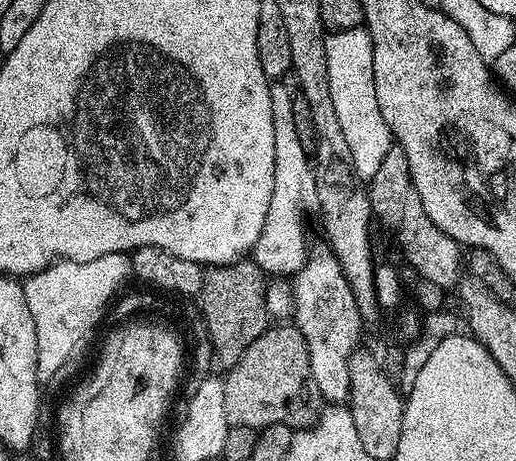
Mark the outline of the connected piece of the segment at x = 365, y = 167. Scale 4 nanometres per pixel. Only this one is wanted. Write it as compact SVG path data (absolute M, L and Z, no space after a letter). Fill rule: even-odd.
M364 27L333 31L325 38L327 47L327 87L331 91L331 104L339 119L339 128L347 139L355 171L362 182L369 182L375 175L383 155L393 144L393 134L379 111L379 99L375 99L373 78L373 44L369 30Z

